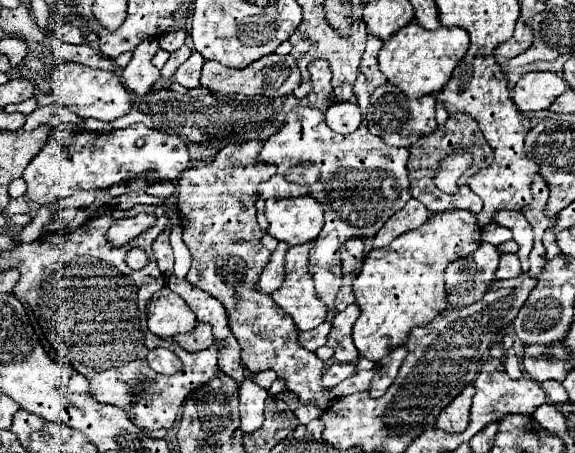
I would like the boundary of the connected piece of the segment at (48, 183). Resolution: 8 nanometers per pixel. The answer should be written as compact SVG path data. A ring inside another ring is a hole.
M132 124L124 130L112 132L72 132L54 130L48 144L26 166L22 178L28 186L26 196L36 204L52 204L60 198L72 196L76 190L94 190L98 186L112 186L116 182L144 176L148 168L156 168L162 180L176 180L190 164L186 140L162 130ZM144 138L144 146L136 148L136 140Z

